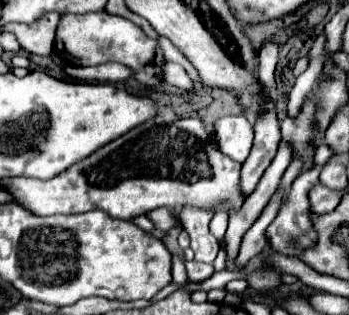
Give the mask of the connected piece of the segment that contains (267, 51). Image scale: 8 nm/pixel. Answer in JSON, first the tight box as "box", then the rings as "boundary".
{"box":[259,41,279,91],"boundary":[[[265,41],[261,51],[259,51],[259,61],[261,61],[261,69],[259,69],[259,79],[269,87],[269,91],[275,91],[275,65],[277,65],[277,53],[279,53],[279,45],[275,41]]]}

